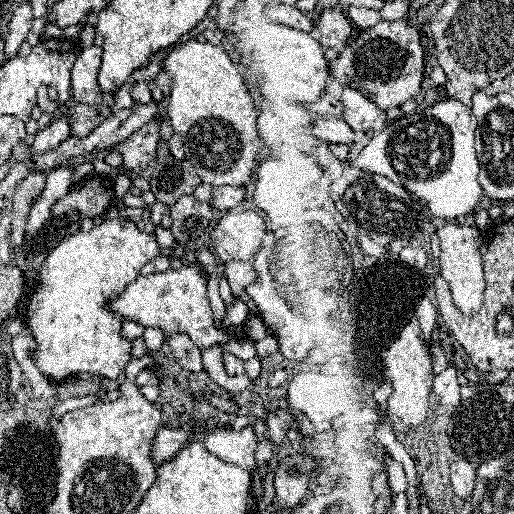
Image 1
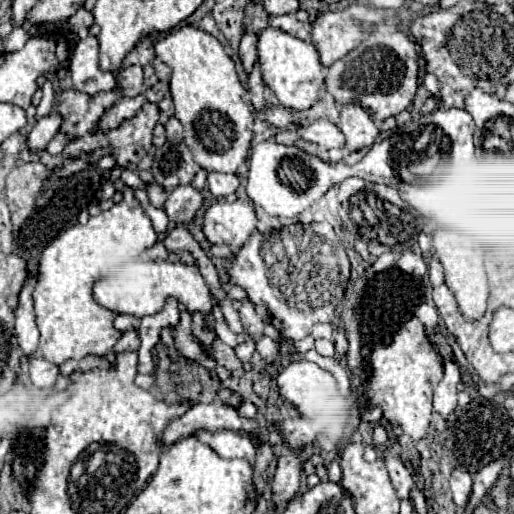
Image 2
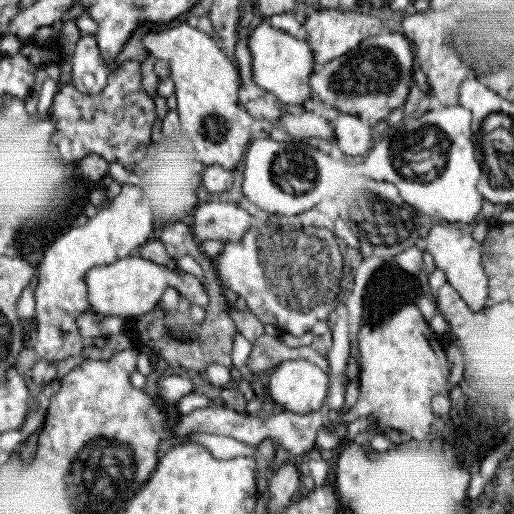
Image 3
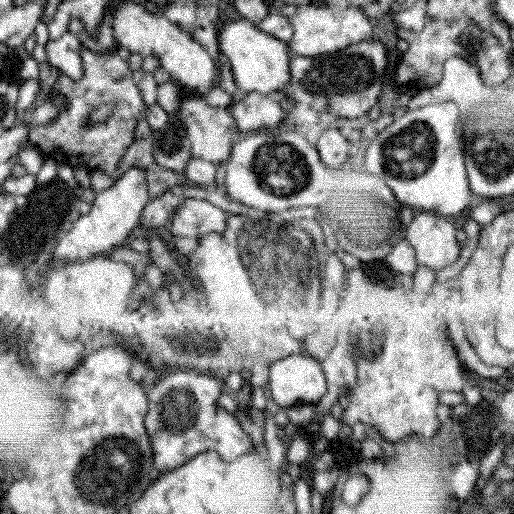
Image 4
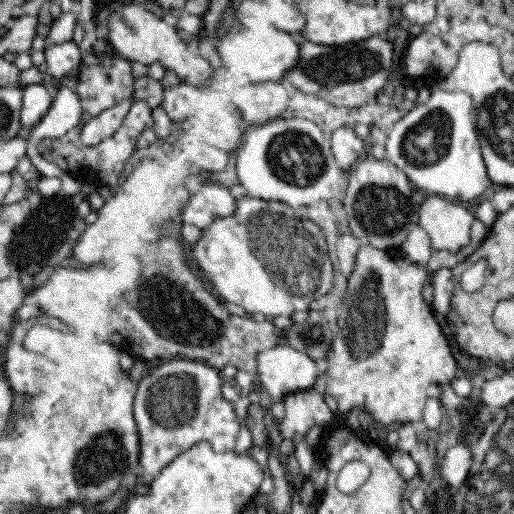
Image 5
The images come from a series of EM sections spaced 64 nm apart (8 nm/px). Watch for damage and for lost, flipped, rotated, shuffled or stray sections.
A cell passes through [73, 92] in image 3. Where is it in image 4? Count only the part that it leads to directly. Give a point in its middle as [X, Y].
[104, 75]

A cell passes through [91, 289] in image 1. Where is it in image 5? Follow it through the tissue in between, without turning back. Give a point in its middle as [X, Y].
[128, 218]

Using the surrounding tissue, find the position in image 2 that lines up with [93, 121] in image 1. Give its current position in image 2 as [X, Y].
[92, 111]

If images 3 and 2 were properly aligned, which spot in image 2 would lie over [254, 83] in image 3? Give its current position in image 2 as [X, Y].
[254, 83]

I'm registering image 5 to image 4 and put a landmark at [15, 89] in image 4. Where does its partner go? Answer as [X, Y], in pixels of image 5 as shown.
[21, 99]

